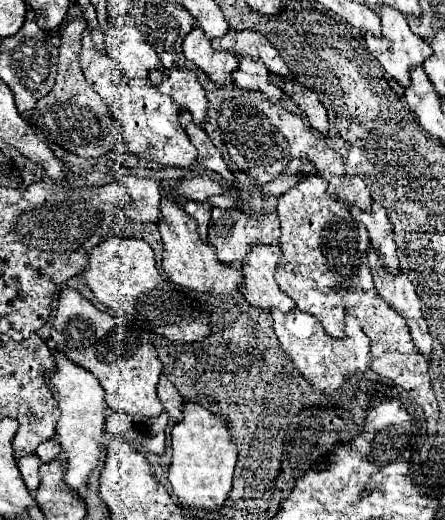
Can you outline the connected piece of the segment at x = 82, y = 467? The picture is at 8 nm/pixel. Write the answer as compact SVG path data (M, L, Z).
M55 352L55 360L57 370L47 376L47 384L61 408L61 416L57 420L57 440L67 454L65 482L81 496L81 500L85 500L87 480L101 460L101 442L107 428L107 402L99 380L91 372L67 360L61 352Z

